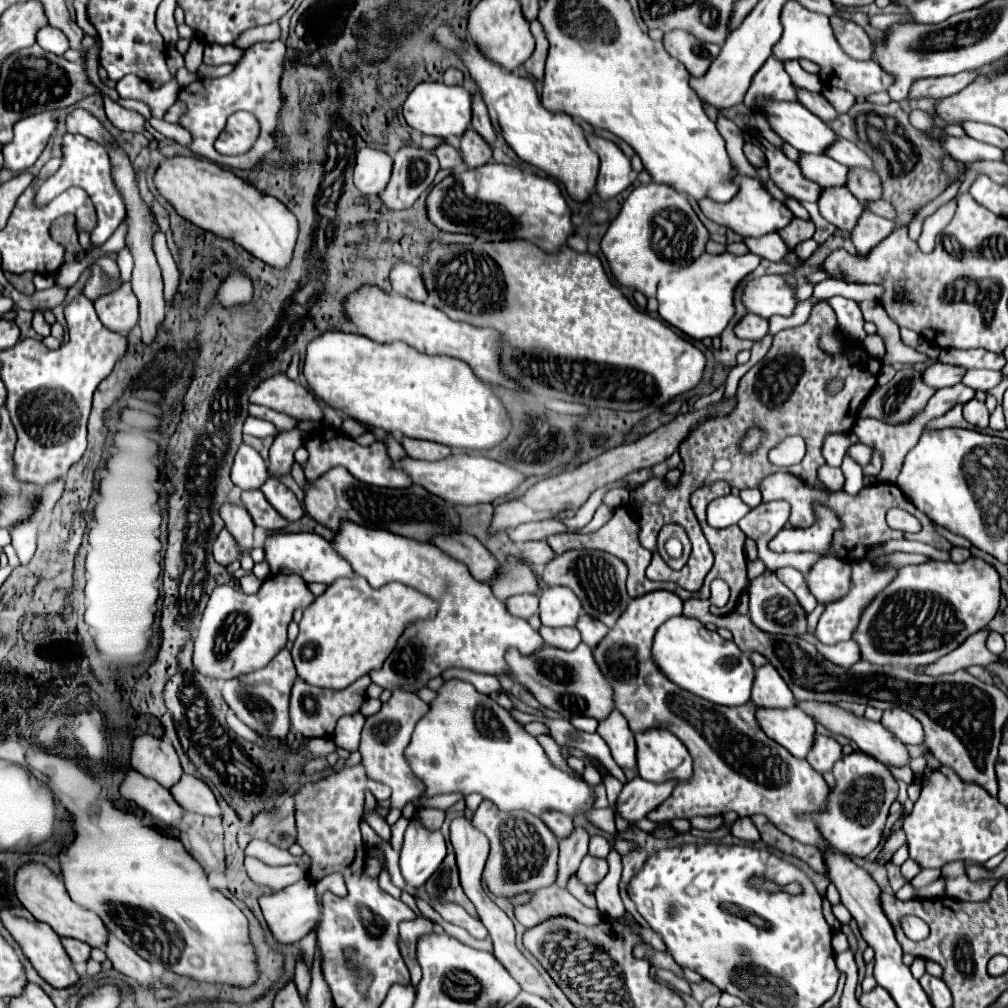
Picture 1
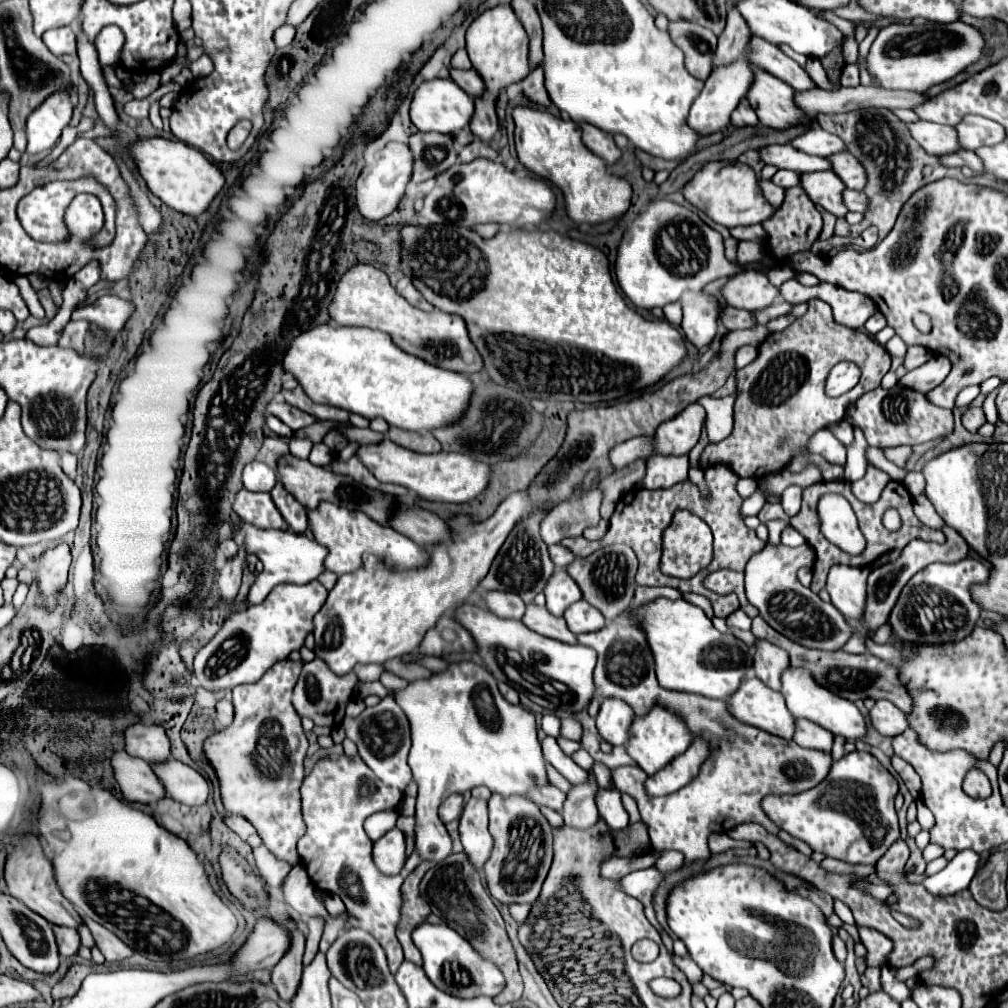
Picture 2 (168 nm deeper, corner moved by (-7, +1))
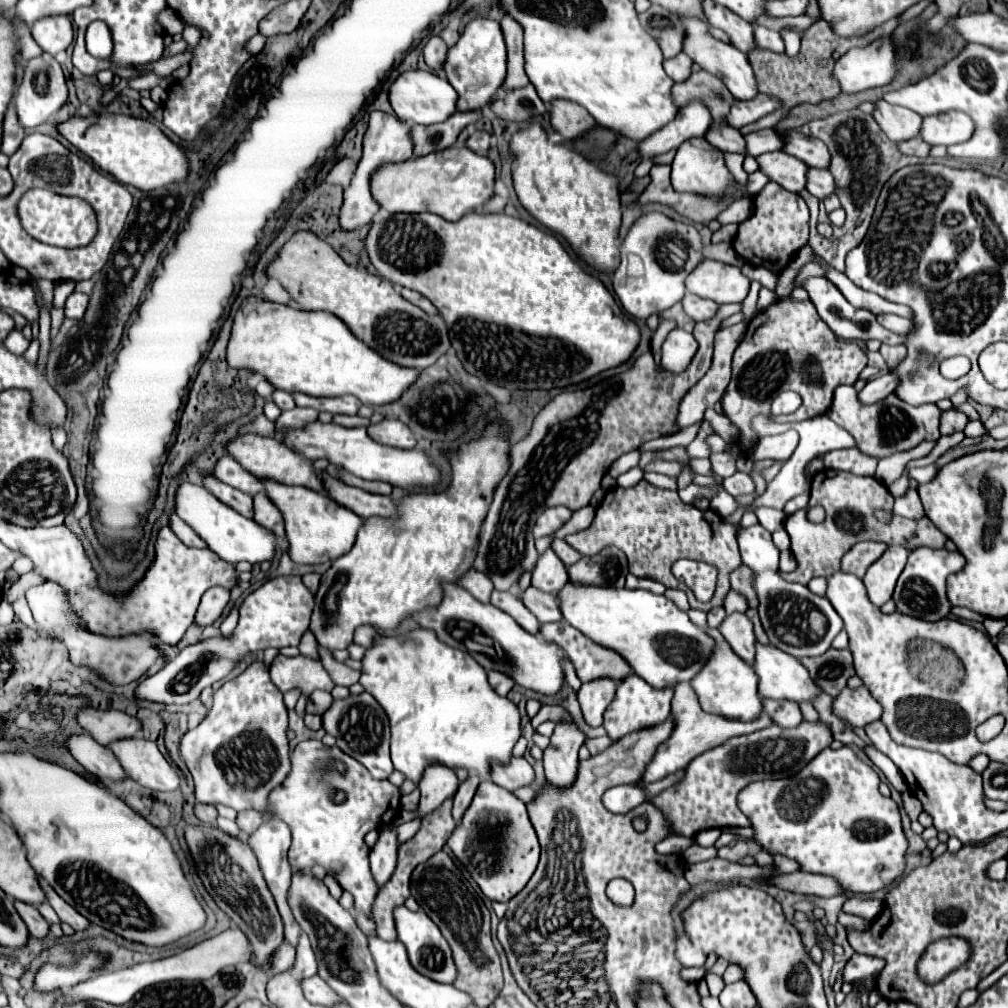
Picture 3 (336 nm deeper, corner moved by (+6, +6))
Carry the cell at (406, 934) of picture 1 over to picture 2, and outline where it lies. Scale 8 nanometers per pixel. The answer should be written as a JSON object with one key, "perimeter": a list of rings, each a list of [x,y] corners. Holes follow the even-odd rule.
{"perimeter":[[[422,863],[406,877],[404,885],[402,885],[402,911],[400,911],[400,921],[396,927],[396,937],[402,943],[404,949],[404,957],[416,965],[422,965],[422,957],[420,951],[416,949],[416,945],[410,939],[410,933],[426,919],[426,915],[430,913],[428,903],[420,897],[418,893],[418,883],[424,877],[424,873],[432,867],[434,863]]]}

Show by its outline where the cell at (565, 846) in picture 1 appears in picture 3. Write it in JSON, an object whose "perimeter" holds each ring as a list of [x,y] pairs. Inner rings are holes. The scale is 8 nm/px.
{"perimeter":[[[557,724],[551,736],[551,746],[545,750],[545,776],[555,788],[571,788],[577,780],[577,752],[585,742],[583,732],[575,724]]]}

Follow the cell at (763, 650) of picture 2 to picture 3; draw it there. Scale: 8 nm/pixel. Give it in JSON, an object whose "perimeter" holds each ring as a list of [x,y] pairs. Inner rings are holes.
{"perimeter":[[[731,614],[723,620],[719,632],[723,634],[723,638],[727,640],[727,644],[733,648],[733,652],[743,658],[747,664],[753,666],[755,662],[755,646],[757,646],[757,638],[753,634],[753,626],[747,620],[745,614]]]}

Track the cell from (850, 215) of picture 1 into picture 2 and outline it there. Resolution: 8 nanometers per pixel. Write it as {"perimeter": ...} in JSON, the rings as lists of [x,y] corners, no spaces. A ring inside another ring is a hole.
{"perimeter":[[[812,171],[810,175],[800,175],[800,177],[802,177],[800,187],[816,205],[822,205],[826,211],[834,213],[836,217],[844,217],[848,213],[848,209],[842,203],[842,191],[846,185],[838,179],[836,173]]]}

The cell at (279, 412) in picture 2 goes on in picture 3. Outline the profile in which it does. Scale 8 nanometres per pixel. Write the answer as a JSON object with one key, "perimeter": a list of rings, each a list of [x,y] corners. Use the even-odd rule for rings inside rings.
{"perimeter":[[[283,390],[273,392],[273,402],[279,406],[279,410],[293,410],[295,408],[295,402],[293,402],[291,394],[283,392]]]}

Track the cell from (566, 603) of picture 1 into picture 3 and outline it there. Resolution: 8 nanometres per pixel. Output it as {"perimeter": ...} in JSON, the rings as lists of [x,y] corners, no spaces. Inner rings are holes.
{"perimeter":[[[549,548],[545,550],[539,560],[537,566],[533,568],[533,576],[531,576],[531,584],[543,592],[559,592],[563,590],[563,586],[569,582],[567,570],[563,566],[563,562],[557,558],[557,554]]]}

